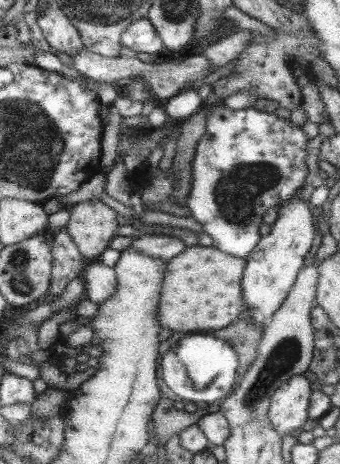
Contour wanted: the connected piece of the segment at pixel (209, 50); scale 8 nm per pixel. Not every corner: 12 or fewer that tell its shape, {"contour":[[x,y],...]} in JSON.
{"contour":[[238,29],[221,41],[205,46],[203,53],[215,70],[238,58],[252,31]]}

